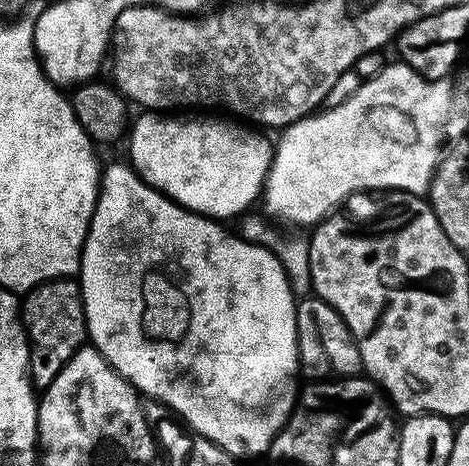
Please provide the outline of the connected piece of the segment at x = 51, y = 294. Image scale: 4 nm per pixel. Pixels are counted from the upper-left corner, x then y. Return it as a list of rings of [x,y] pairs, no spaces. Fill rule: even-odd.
[[[56,278],[34,287],[21,299],[22,324],[30,341],[30,381],[45,388],[56,380],[60,368],[87,341],[86,313],[82,307],[82,287],[70,278]]]

